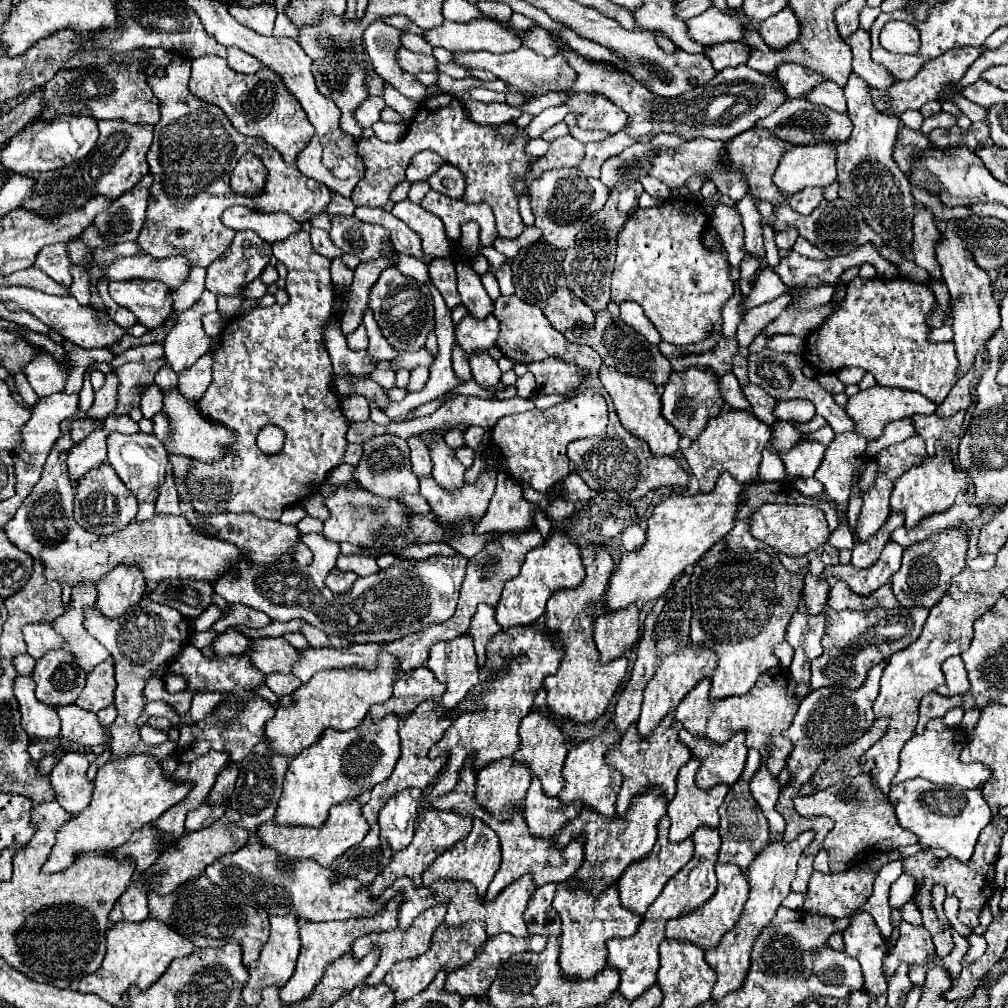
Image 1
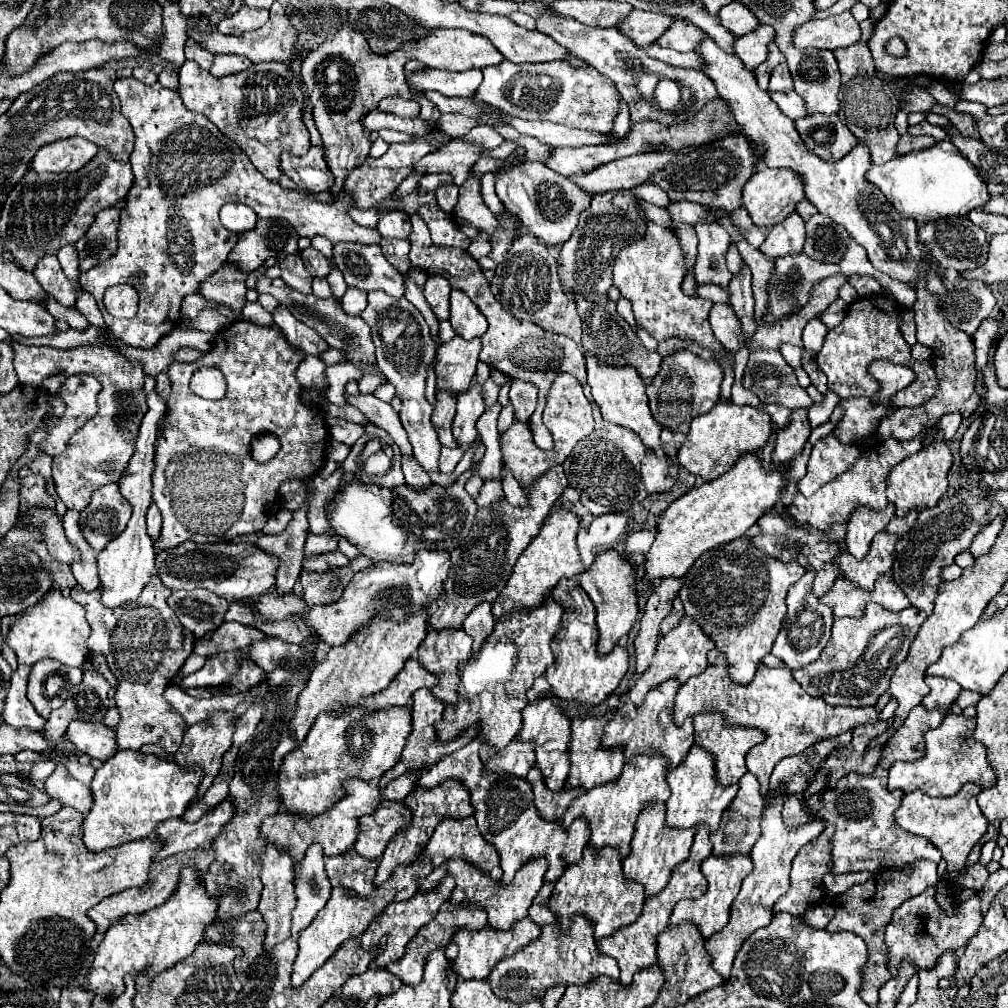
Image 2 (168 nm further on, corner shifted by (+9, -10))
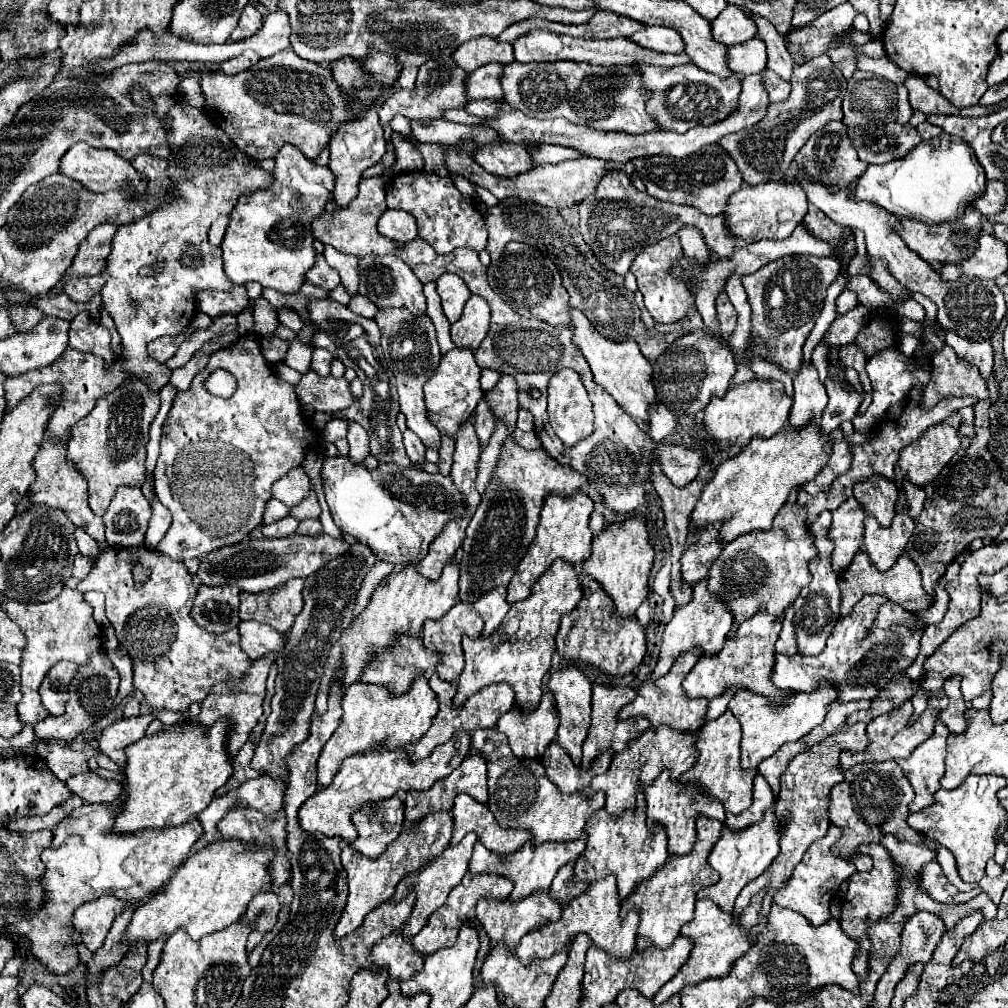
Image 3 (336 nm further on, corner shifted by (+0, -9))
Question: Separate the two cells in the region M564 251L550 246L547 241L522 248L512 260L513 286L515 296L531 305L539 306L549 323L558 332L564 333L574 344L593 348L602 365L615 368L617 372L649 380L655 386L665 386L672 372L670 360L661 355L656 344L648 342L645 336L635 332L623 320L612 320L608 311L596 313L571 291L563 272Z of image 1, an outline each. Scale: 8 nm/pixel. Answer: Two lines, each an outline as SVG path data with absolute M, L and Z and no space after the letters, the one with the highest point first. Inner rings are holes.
M536 241L536 244L522 248L512 260L513 286L515 296L531 305L539 306L549 323L558 332L572 331L577 336L595 326L596 312L584 304L571 291L563 272L564 251L550 246L547 241Z
M608 311L596 313L595 326L582 335L577 336L572 331L564 332L564 335L574 344L593 348L602 359L602 365L615 368L622 374L649 380L656 387L665 386L674 372L670 360L661 355L656 344L648 342L645 336L635 332L634 328L627 326L623 320L612 320Z

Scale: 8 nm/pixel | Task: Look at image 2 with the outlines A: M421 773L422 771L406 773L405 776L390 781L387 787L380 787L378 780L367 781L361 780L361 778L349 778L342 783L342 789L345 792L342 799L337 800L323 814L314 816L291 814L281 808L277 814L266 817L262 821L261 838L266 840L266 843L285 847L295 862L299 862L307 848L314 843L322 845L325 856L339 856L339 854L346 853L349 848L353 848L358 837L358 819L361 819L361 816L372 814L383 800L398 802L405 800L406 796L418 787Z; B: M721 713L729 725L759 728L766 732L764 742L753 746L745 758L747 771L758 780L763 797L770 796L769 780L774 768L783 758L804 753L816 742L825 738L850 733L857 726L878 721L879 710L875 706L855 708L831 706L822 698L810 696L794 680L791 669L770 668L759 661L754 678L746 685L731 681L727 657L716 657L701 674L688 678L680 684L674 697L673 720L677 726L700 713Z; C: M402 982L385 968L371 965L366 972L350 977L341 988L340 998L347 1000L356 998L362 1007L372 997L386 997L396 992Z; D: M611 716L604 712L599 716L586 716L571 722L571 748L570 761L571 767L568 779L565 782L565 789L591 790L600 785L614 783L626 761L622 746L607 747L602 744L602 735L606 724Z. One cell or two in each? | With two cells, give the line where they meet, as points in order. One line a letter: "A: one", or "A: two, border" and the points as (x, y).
A: one
B: one
C: one
D: one

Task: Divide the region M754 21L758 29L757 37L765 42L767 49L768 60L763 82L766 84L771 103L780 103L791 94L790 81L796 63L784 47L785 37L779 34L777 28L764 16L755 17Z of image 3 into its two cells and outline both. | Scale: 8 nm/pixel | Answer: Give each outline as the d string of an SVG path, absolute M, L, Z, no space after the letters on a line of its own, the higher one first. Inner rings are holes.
M764 16L755 17L757 37L765 42L767 49L767 68L776 73L784 81L790 82L796 63L793 62L787 48L784 47L785 37L780 35L777 28Z
M769 69L764 72L763 82L766 84L771 103L785 101L791 94L792 87L790 82L784 81L784 79L776 76L776 73Z

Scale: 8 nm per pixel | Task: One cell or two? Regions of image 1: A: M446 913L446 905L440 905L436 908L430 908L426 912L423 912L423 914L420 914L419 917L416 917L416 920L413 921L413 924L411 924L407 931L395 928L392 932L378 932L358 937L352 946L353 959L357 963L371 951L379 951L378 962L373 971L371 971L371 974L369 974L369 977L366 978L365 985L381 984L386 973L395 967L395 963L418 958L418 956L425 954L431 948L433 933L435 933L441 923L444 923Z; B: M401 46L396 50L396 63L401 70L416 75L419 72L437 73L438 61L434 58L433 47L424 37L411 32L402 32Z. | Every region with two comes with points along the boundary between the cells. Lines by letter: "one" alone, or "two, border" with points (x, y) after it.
A: one
B: two, border (401, 46), (415, 52), (432, 55)

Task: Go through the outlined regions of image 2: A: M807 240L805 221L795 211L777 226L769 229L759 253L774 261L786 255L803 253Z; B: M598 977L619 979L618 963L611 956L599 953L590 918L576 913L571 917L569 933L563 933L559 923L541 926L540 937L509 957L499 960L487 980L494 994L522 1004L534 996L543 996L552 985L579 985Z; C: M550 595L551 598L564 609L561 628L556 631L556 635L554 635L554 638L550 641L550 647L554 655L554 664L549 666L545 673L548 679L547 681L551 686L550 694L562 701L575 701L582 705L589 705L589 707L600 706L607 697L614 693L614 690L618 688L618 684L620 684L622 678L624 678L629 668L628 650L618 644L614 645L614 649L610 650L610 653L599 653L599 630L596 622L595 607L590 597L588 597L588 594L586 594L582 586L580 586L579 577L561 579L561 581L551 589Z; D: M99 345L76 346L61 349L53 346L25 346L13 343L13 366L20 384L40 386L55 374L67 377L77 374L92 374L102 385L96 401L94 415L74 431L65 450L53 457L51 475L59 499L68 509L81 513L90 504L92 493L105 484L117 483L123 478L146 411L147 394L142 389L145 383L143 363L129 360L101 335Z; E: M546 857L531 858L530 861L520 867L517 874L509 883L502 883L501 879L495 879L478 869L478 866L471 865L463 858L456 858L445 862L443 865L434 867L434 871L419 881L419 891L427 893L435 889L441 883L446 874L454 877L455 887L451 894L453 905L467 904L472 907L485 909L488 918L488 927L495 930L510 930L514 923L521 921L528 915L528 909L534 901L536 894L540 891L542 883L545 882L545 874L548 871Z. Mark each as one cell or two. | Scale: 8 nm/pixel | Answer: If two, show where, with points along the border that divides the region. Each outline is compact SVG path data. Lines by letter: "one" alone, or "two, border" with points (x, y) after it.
A: one
B: one
C: one
D: one
E: one

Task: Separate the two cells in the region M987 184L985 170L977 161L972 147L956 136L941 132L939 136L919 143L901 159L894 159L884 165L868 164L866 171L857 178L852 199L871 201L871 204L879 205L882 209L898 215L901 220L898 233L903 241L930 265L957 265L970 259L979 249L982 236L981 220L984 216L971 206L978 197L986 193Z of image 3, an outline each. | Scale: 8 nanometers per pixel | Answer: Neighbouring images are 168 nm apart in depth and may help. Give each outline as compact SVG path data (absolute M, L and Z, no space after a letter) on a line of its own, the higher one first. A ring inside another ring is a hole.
M941 132L939 136L919 143L901 159L894 159L884 165L868 164L866 171L857 178L852 199L871 201L871 204L879 205L900 218L939 224L961 218L967 208L986 193L987 184L985 170L977 161L972 147L956 136Z
M967 208L961 218L956 220L944 221L939 224L927 224L917 220L900 218L901 224L898 225L900 233L907 247L917 252L917 255L932 266L943 266L946 264L962 264L962 261L970 257L979 249L979 240L982 236L981 220L983 214L975 208Z

